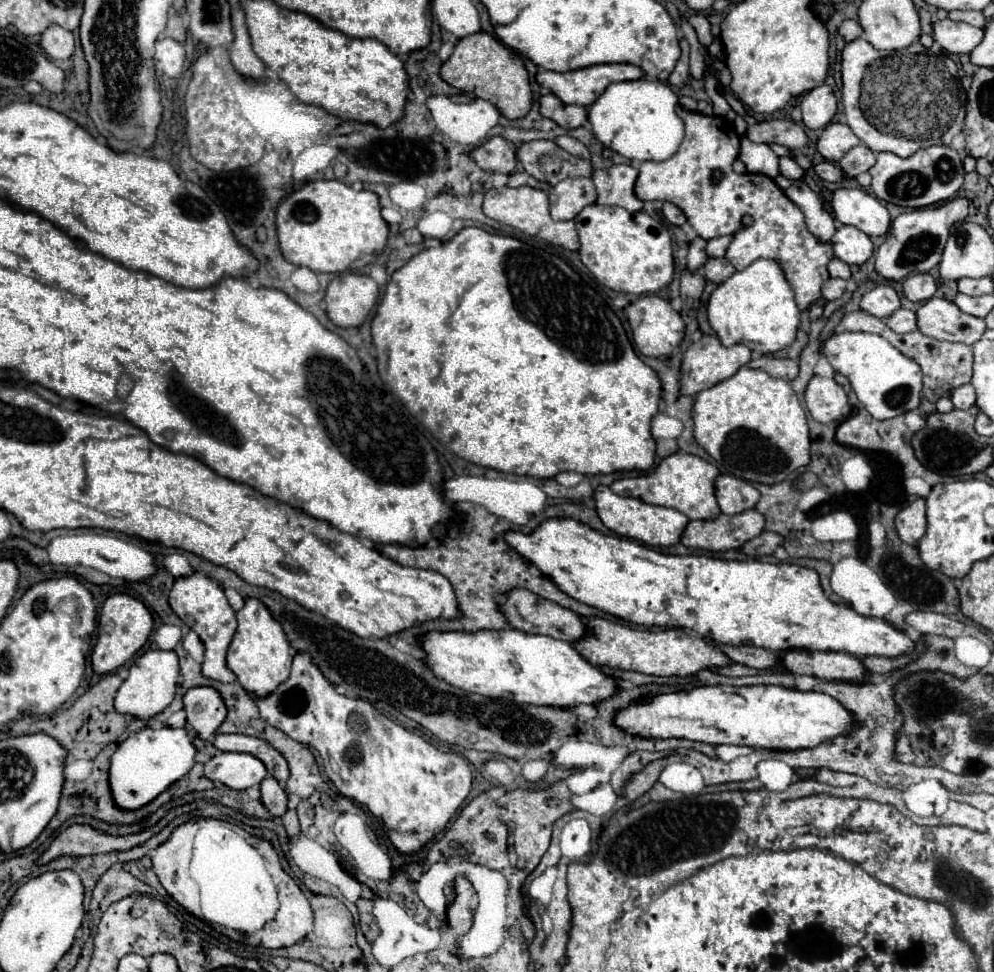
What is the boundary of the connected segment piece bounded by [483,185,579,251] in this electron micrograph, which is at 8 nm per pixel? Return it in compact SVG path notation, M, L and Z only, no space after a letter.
M501 187L501 189L489 189L483 201L483 213L503 225L511 225L527 235L541 237L553 245L577 251L579 249L579 237L577 237L577 227L573 221L567 223L557 223L549 215L549 199L543 189L533 189L533 187Z

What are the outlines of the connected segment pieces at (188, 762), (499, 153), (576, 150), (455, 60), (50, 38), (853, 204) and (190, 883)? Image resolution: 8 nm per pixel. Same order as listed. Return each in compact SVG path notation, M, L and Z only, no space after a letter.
M145 727L133 735L129 735L115 755L111 757L111 789L113 799L121 809L139 809L153 801L159 793L163 793L173 781L181 779L195 763L197 749L187 733L187 729L175 727Z
M491 137L487 143L473 149L471 155L477 161L477 165L489 173L513 175L519 165L515 147L511 147L503 137Z
M561 135L561 137L557 137L555 141L557 141L557 145L559 145L561 149L565 149L565 151L573 153L575 157L589 159L589 151L587 151L587 147L585 147L581 141L577 141L577 139L569 137L569 135Z
M485 31L475 33L473 37L463 37L455 45L453 55L441 67L441 77L449 85L465 93L475 93L477 97L491 101L493 105L497 105L501 115L507 119L525 117L533 105L529 73L525 69L521 55L517 53L515 57L515 53L509 47L505 47L499 39L495 39L493 35Z
M49 25L43 31L39 45L49 59L69 59L73 55L75 37L71 31L63 29L59 25Z
M837 189L831 205L835 219L861 229L869 237L887 235L891 229L889 211L879 203L879 199L861 189Z
M193 818L183 825L179 825L165 843L157 845L149 857L153 861L153 871L157 873L161 885L165 887L165 891L179 903L183 905L189 913L201 917L201 909L199 909L199 887L197 883L189 877L189 861L191 861L191 853L193 853L193 839L197 833L197 825L195 825L197 818Z

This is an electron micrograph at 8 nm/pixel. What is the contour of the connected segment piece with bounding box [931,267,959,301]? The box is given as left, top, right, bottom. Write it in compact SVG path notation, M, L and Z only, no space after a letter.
M937 267L931 271L931 275L937 279L937 293L935 293L935 295L941 297L941 299L947 299L947 301L953 301L955 295L959 293L959 291L957 291L957 283L955 283L955 281L945 281L945 279L941 279Z

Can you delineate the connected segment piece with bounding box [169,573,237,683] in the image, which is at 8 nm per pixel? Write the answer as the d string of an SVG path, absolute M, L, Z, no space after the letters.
M193 573L187 577L179 577L179 579L175 579L175 585L169 593L169 605L179 615L179 619L183 619L183 623L187 623L205 643L203 675L209 679L215 679L215 681L233 683L237 677L227 667L225 655L227 655L227 647L235 635L237 619L235 619L235 611L227 603L227 597L225 597L223 589L219 587L219 583L213 581L211 577L207 577L205 573Z

